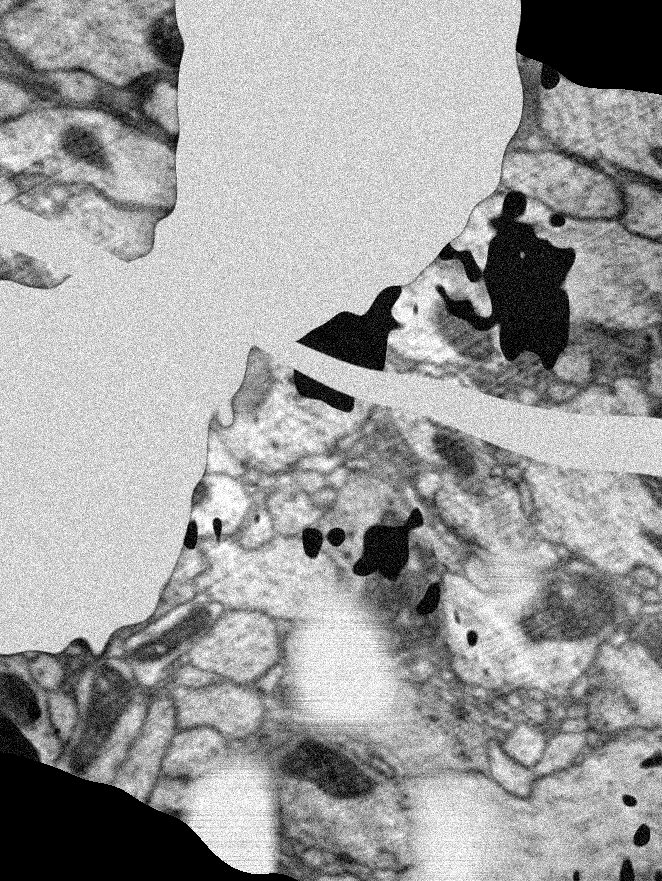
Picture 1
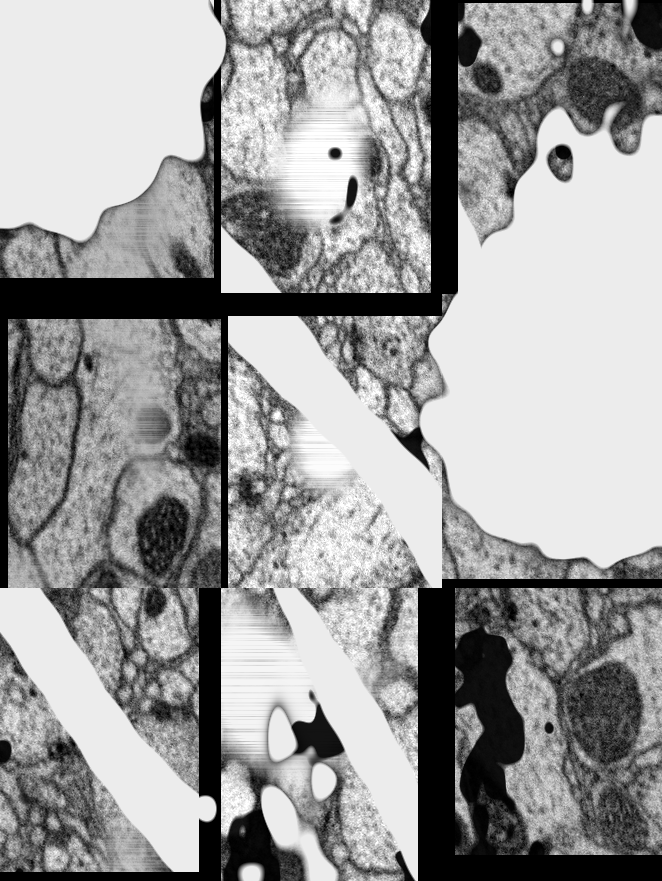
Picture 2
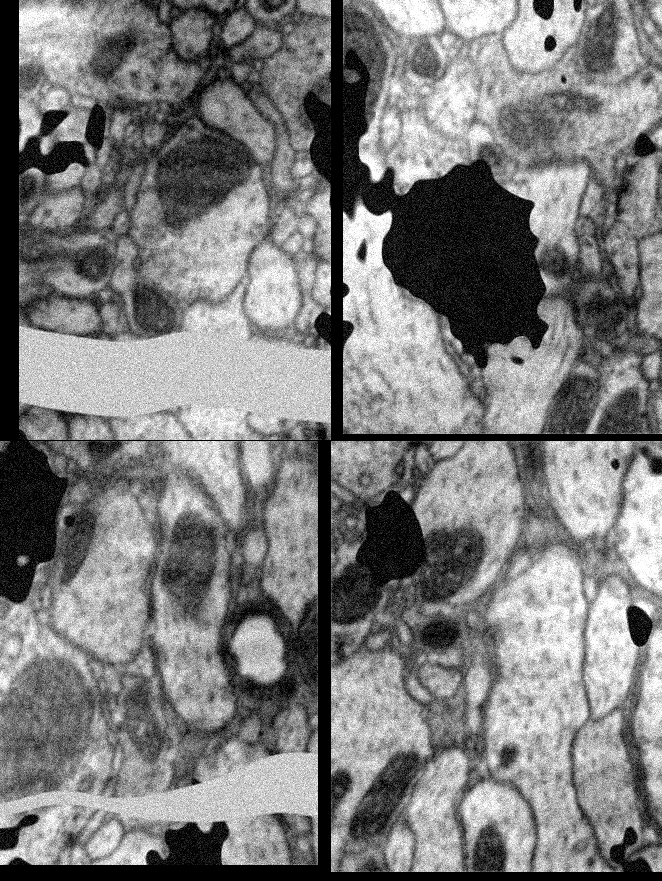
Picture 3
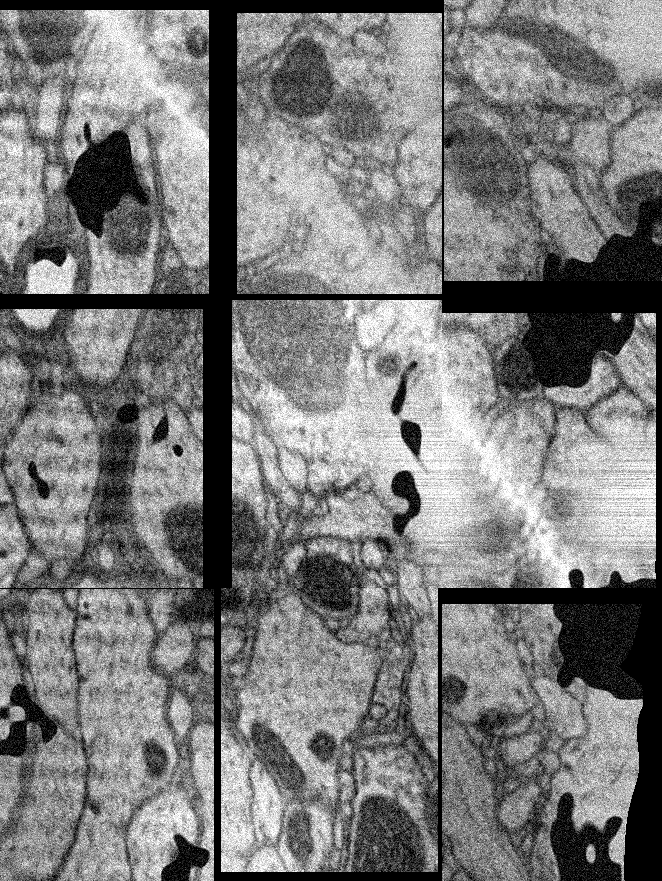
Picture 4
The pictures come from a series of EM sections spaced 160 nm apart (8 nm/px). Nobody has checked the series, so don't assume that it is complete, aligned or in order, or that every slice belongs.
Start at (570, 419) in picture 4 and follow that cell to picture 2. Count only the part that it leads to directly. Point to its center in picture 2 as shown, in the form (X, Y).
(396, 48)

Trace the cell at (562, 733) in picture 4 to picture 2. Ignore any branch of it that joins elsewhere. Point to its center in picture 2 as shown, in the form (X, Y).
(402, 411)

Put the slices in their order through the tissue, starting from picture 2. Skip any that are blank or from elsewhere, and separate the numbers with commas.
2, 1, 3, 4

